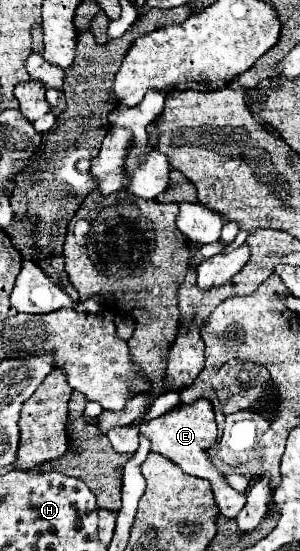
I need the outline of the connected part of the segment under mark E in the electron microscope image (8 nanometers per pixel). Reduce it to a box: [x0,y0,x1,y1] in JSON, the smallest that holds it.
[140,400,246,518]

